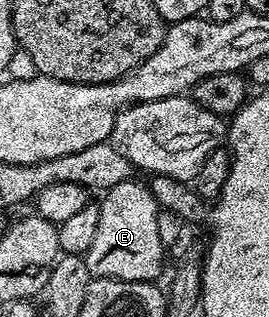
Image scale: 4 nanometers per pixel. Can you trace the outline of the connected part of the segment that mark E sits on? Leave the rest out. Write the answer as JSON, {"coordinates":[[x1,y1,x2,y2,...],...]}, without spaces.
{"coordinates":[[130,178,103,192,99,200,100,216,94,241,86,252,86,269,93,279,121,279,150,283,159,280,164,267,166,249,158,238,158,213,162,209,152,196,151,186,136,183]]}

